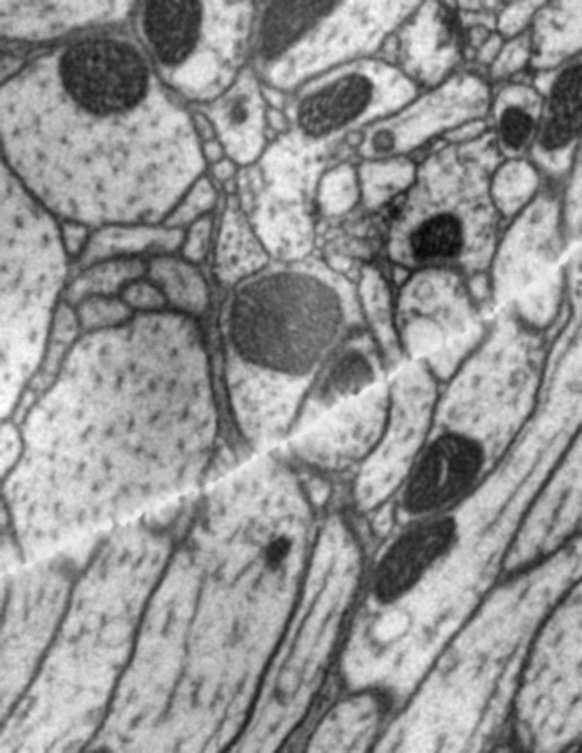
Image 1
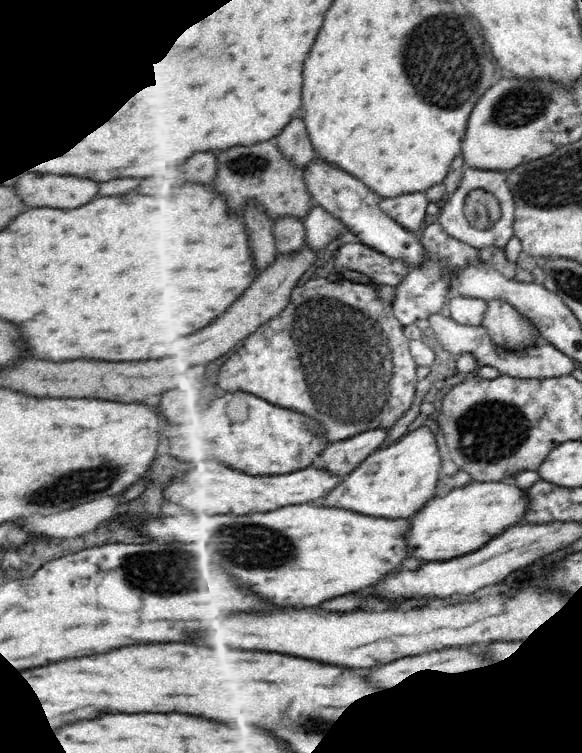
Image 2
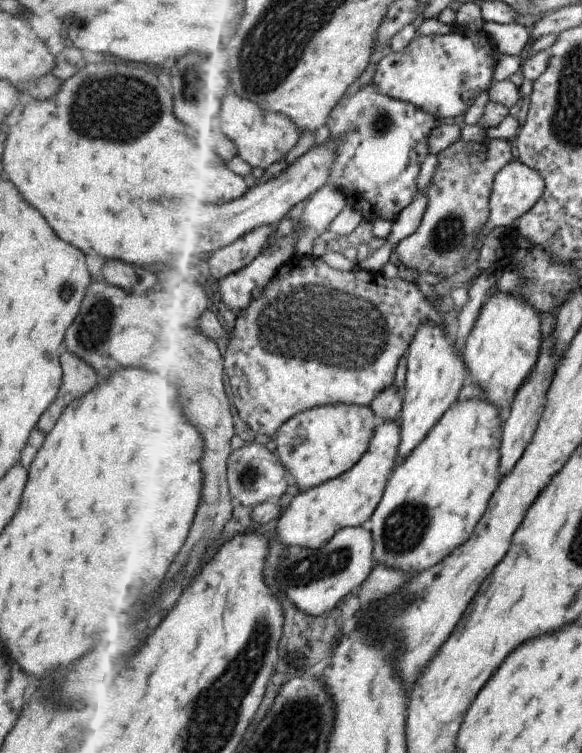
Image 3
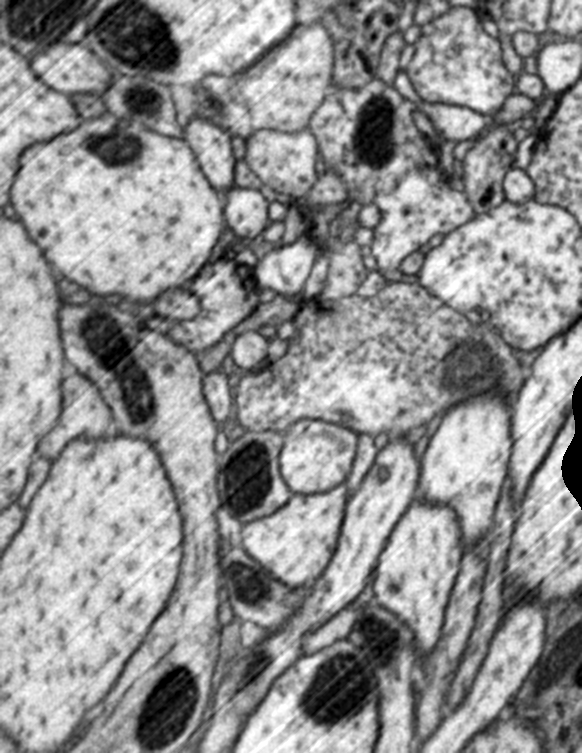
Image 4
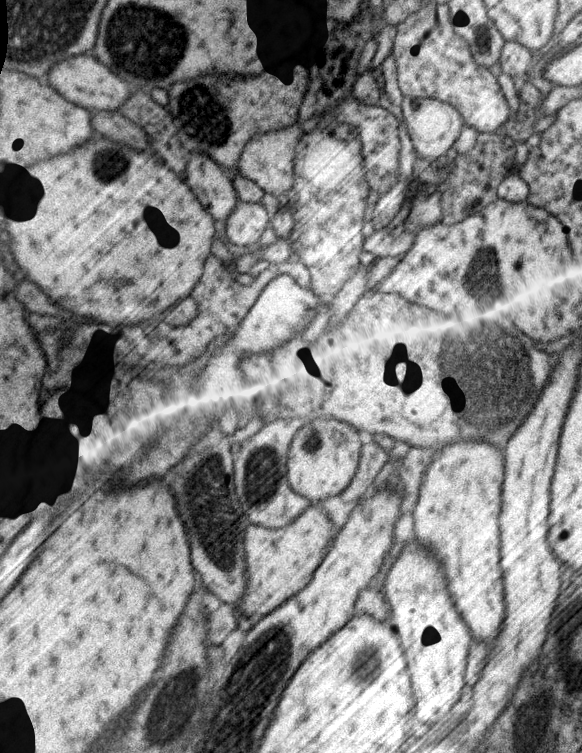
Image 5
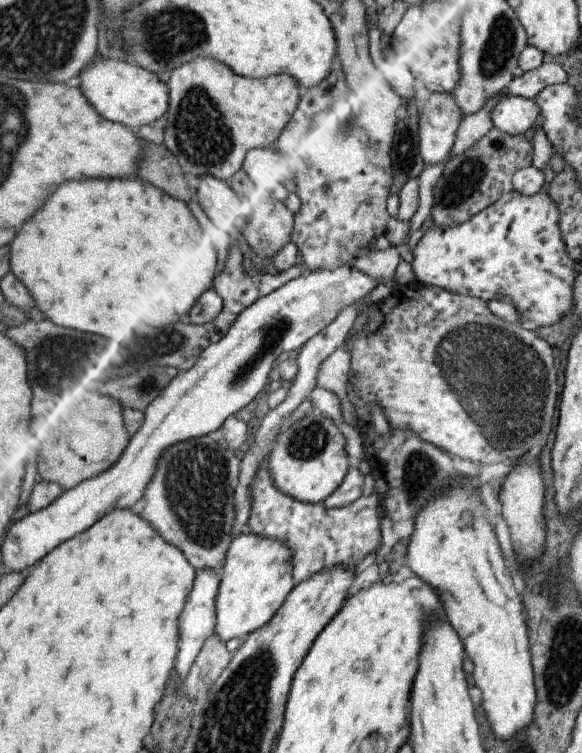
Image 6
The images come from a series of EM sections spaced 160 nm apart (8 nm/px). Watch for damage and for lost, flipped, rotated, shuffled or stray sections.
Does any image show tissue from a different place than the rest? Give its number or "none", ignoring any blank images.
none

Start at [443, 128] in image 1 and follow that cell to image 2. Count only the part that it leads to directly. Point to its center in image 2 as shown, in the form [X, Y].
[557, 328]

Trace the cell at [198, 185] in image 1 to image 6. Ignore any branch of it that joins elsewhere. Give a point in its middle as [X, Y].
[271, 230]

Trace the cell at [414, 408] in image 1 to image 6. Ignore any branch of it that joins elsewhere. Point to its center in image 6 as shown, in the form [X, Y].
[259, 576]

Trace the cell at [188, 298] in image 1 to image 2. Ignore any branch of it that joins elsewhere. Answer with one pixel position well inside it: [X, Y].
[270, 297]

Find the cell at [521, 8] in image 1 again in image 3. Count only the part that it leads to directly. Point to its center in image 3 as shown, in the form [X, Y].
[555, 22]

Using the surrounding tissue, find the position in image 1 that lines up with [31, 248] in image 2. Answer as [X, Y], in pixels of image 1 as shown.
[31, 531]

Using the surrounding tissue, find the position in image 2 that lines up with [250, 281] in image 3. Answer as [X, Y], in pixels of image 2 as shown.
[344, 287]

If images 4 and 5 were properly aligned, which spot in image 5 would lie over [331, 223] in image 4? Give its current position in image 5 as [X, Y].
[323, 226]

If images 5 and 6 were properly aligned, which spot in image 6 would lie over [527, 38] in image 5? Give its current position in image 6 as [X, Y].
[541, 29]

